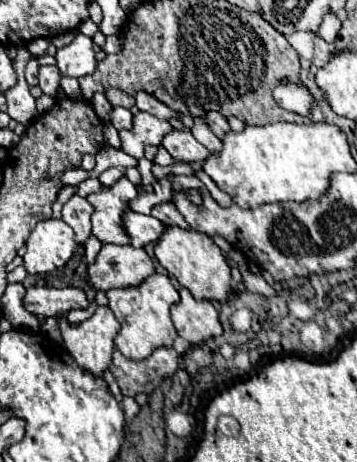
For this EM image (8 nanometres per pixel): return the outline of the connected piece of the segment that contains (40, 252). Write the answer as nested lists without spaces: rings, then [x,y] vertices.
[[[46,219],[38,223],[28,241],[26,241],[26,255],[24,255],[24,269],[28,273],[50,273],[62,265],[68,263],[68,259],[74,255],[78,243],[74,241],[74,231],[62,223],[60,219]]]

